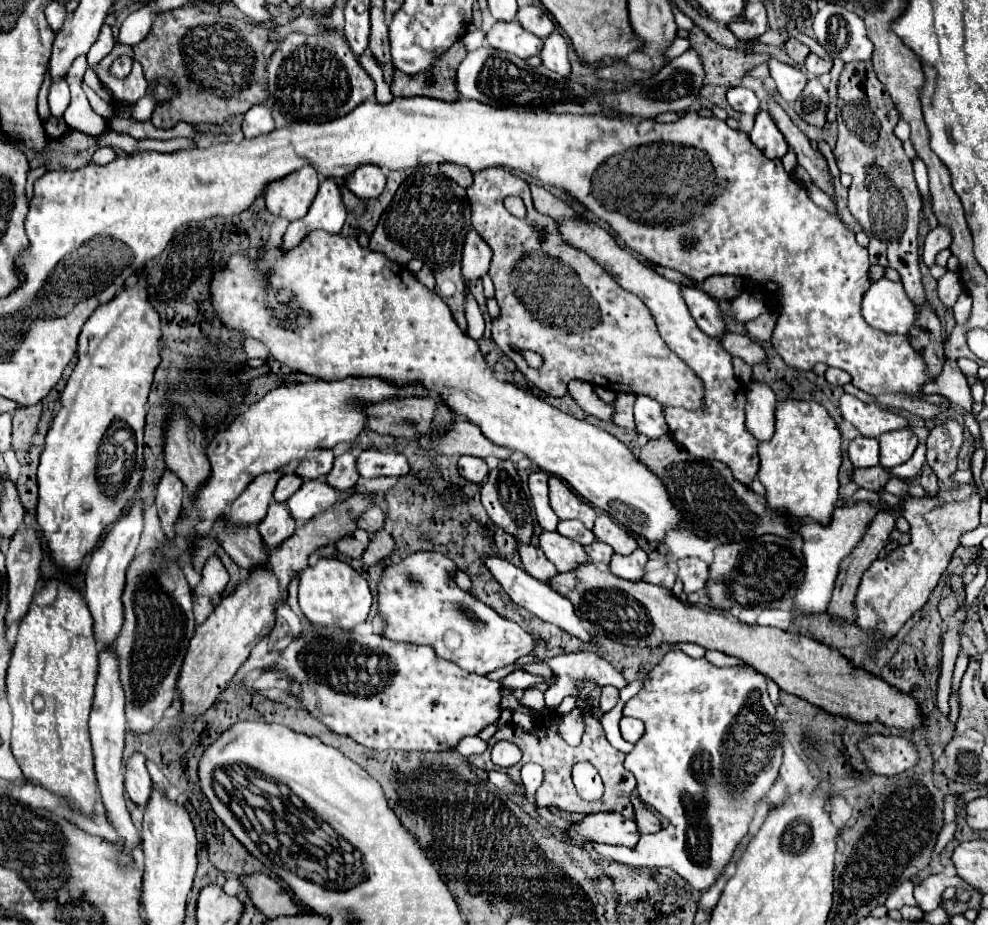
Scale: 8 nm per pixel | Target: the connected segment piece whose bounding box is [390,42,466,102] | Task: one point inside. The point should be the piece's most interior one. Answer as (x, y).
(439, 81)

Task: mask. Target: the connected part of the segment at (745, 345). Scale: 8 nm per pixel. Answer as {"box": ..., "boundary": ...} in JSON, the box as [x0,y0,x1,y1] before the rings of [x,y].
{"box":[720,332,766,364],"boundary":[[[728,332],[728,334],[724,334],[724,338],[720,342],[732,356],[742,358],[746,364],[762,364],[762,362],[766,362],[766,352],[760,346],[760,342],[750,340],[748,336]]]}

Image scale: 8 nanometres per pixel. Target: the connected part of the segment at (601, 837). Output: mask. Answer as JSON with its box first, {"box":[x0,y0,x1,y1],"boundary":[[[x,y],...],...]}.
{"box":[566,812,640,846],"boundary":[[[598,812],[586,814],[584,820],[574,822],[566,836],[570,842],[580,846],[596,844],[622,844],[622,846],[636,846],[640,834],[634,820],[626,820],[620,814],[612,812]]]}

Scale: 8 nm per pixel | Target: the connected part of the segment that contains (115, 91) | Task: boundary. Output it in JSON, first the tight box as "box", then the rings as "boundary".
{"box":[96,44,148,104],"boundary":[[[116,44],[114,50],[98,64],[96,68],[96,74],[100,78],[100,82],[104,84],[104,88],[108,88],[114,96],[114,100],[122,102],[122,104],[134,104],[136,100],[140,100],[146,90],[148,90],[148,82],[144,78],[144,72],[142,72],[142,66],[138,62],[132,64],[132,72],[124,78],[124,80],[118,80],[110,74],[110,66],[116,58],[120,58],[120,54],[134,54],[130,46],[120,46]]]}

